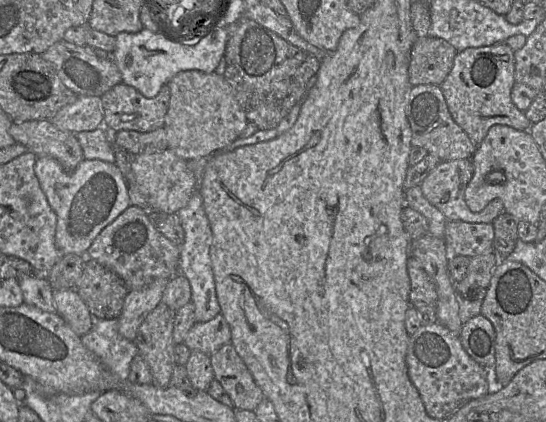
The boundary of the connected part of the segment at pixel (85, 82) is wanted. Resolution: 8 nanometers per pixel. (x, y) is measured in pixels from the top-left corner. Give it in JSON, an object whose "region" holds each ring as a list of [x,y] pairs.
{"region":[[[60,40],[44,51],[41,56],[52,63],[62,83],[76,95],[98,96],[122,83],[121,73],[111,57],[99,57],[89,46],[78,46]]]}

